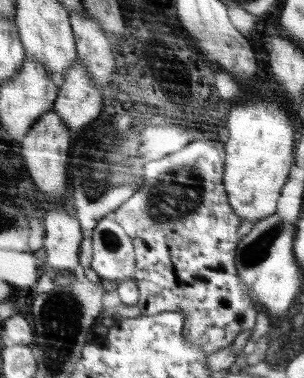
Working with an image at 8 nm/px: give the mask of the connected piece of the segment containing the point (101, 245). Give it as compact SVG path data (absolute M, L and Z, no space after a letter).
M114 214L96 228L93 269L103 279L122 283L137 273L137 246Z

